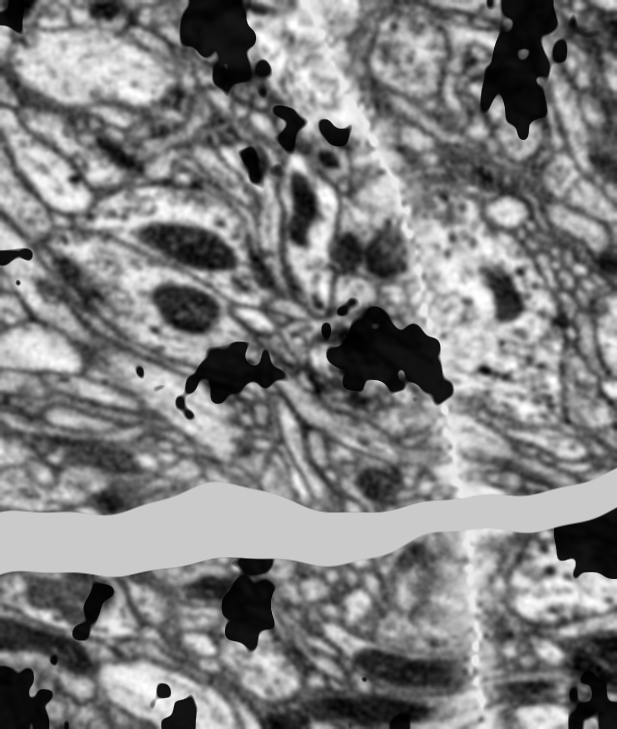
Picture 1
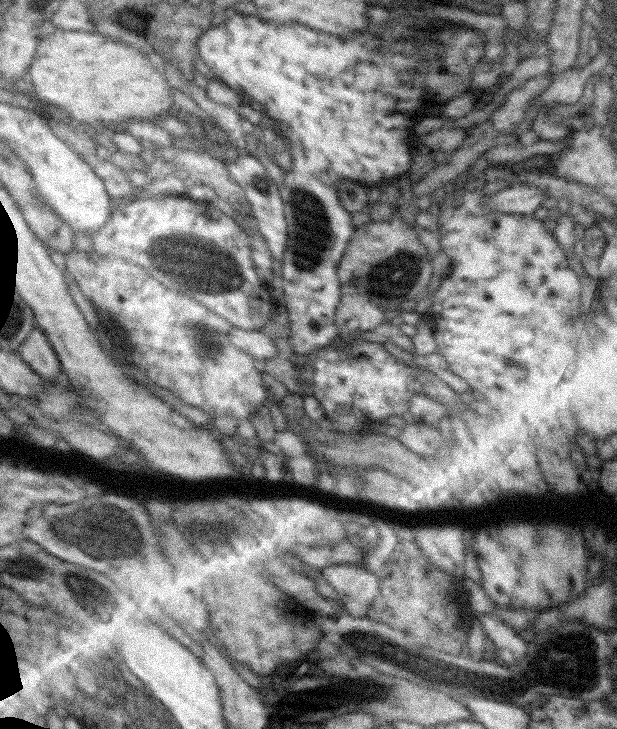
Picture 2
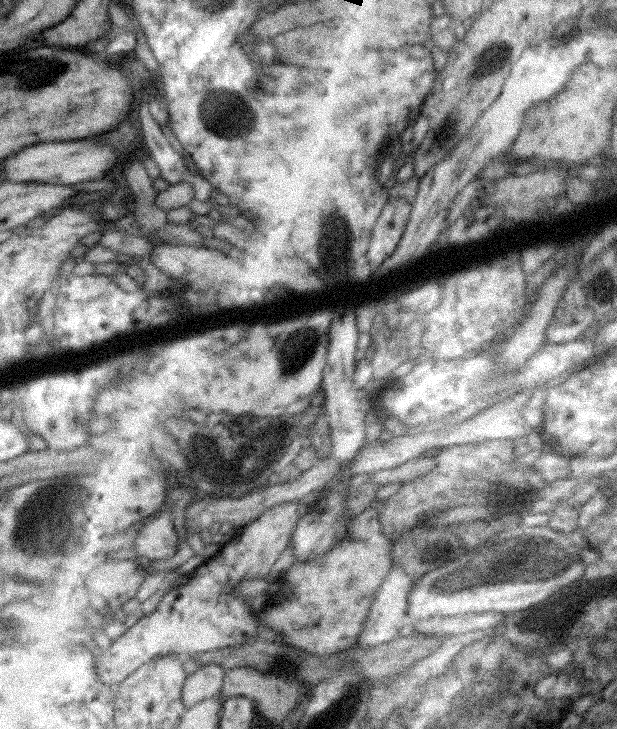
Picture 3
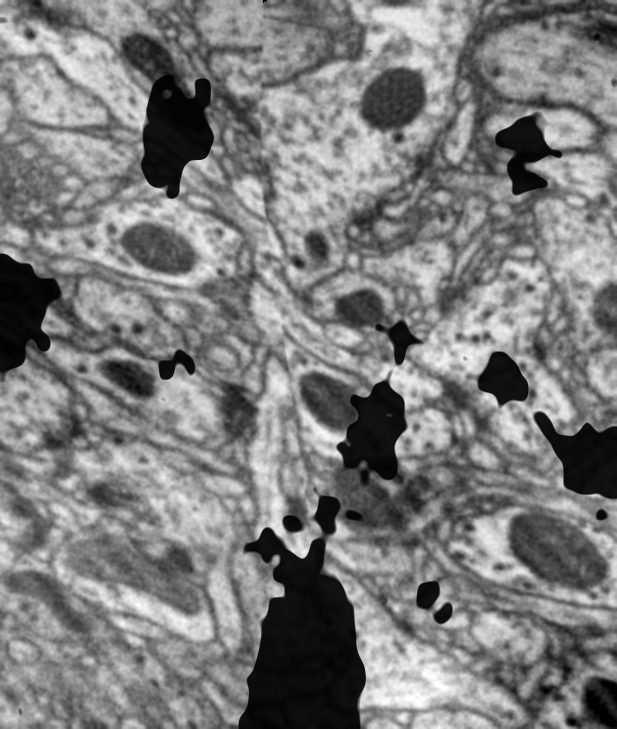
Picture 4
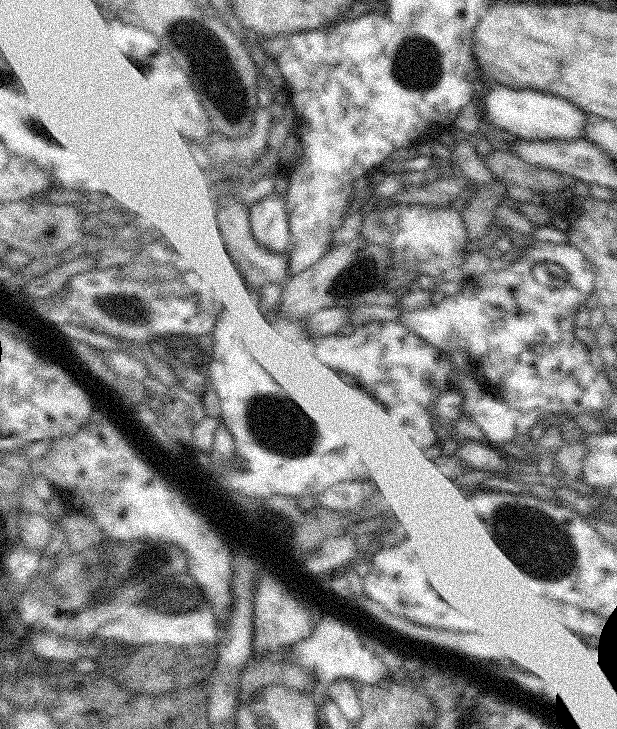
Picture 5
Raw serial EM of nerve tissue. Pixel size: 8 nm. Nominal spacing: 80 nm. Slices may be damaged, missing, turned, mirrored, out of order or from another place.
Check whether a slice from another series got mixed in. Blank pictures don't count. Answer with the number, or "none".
none

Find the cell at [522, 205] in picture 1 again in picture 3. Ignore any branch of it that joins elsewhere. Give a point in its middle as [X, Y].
[198, 269]

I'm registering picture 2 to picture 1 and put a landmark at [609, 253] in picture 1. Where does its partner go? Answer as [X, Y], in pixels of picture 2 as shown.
[608, 271]

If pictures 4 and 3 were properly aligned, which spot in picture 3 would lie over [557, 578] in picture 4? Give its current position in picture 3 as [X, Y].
[62, 552]

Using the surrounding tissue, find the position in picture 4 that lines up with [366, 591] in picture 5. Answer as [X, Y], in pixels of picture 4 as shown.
[451, 561]

